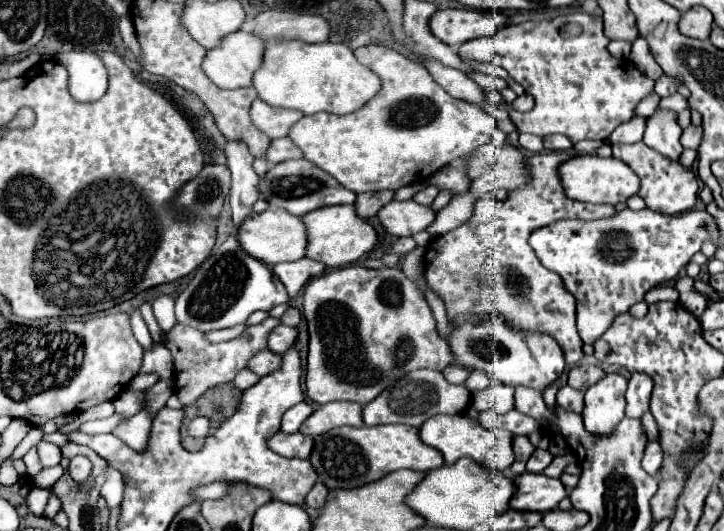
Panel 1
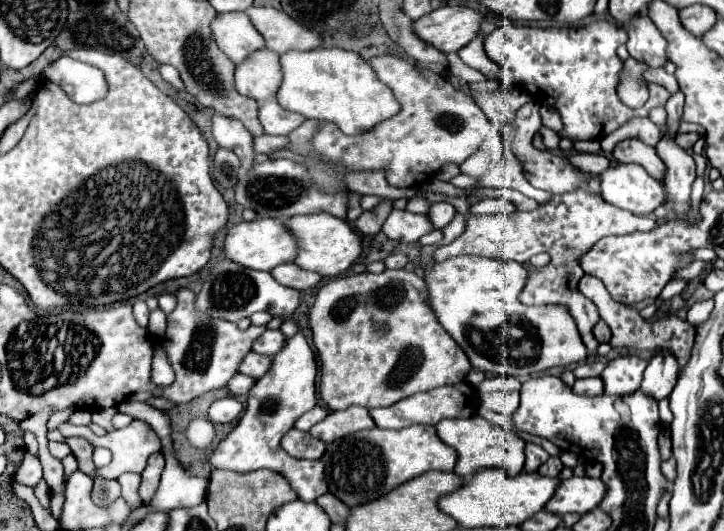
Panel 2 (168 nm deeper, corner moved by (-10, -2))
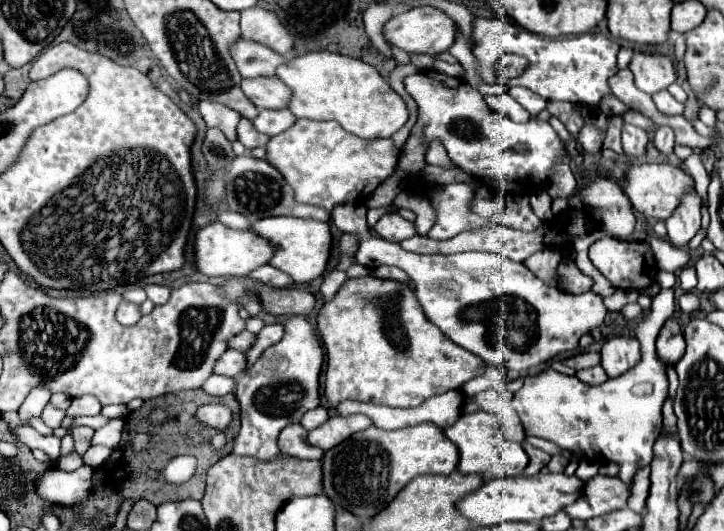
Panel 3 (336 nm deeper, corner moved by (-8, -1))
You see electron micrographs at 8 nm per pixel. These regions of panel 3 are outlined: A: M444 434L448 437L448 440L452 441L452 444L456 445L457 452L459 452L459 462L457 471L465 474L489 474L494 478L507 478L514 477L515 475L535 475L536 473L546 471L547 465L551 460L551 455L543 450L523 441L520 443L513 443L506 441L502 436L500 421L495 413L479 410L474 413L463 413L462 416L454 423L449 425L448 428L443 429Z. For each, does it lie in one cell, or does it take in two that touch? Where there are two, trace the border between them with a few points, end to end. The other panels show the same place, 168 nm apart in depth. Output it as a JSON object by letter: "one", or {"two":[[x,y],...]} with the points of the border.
{"A":{"two":[[521,444],[528,457],[523,473]]}}

